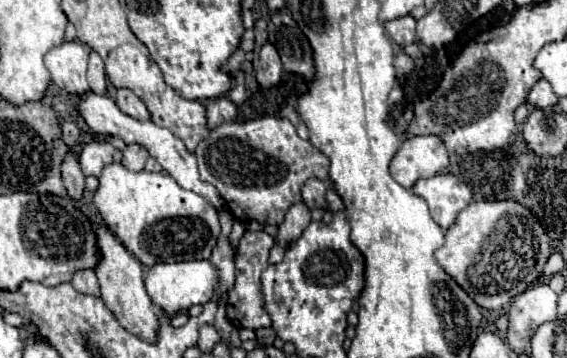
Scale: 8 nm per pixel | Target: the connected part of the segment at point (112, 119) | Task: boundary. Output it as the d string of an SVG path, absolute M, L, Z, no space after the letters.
M87 91L83 93L81 97L77 97L77 103L75 103L77 111L83 115L83 119L87 121L87 125L99 133L99 135L119 135L127 145L129 143L139 143L143 147L147 147L149 155L155 157L163 169L183 187L183 189L189 189L189 191L195 191L197 195L205 197L209 203L213 203L217 209L225 207L223 199L219 197L217 189L205 181L199 179L199 171L197 171L197 161L195 161L195 155L191 151L187 151L185 143L175 137L171 131L155 125L153 121L139 121L139 119L131 119L129 115L125 115L115 101L111 101L109 97L101 97L101 95L95 95L93 91Z

